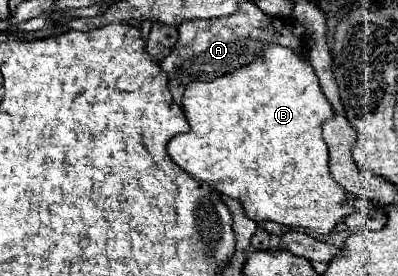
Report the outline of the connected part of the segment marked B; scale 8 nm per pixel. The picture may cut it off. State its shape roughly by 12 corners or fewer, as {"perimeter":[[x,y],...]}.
{"perimeter":[[312,65],[190,83],[168,155],[252,221],[328,235],[328,173]]}

